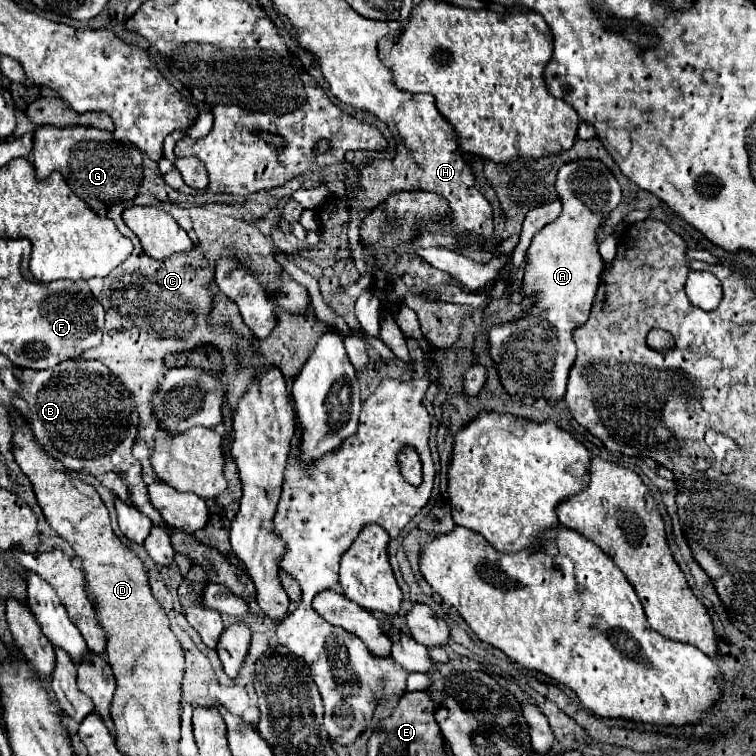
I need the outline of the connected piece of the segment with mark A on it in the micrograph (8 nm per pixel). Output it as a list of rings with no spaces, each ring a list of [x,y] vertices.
[[[579,159],[573,163],[565,163],[557,175],[557,193],[563,203],[563,213],[553,223],[545,225],[533,237],[527,249],[521,291],[525,293],[525,297],[533,299],[533,307],[521,319],[493,325],[489,329],[489,355],[495,361],[501,385],[509,395],[519,395],[521,399],[543,397],[545,401],[563,401],[567,375],[575,359],[575,343],[571,333],[577,325],[583,325],[589,319],[591,303],[603,273],[603,261],[597,251],[597,233],[601,231],[601,219],[605,215],[605,209],[615,209],[621,201],[621,189],[613,173],[601,161],[595,159]]]

